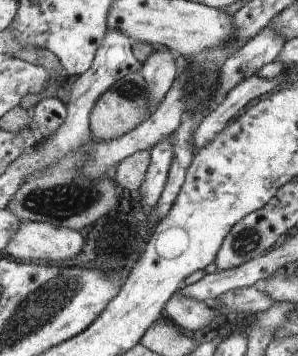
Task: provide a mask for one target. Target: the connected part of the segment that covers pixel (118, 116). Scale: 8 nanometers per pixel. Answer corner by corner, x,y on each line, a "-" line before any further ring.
140,72
127,74
109,87
95,102
90,114
90,129
95,141
115,140
143,124
154,113
147,81

